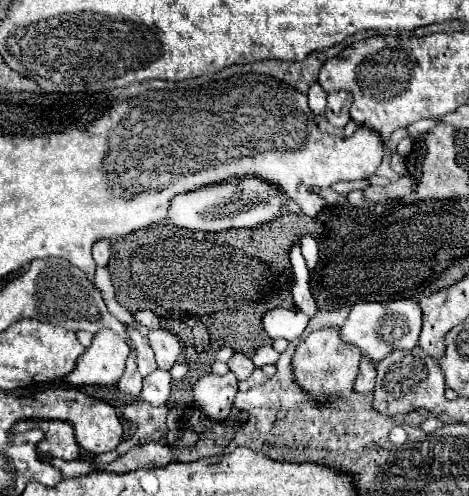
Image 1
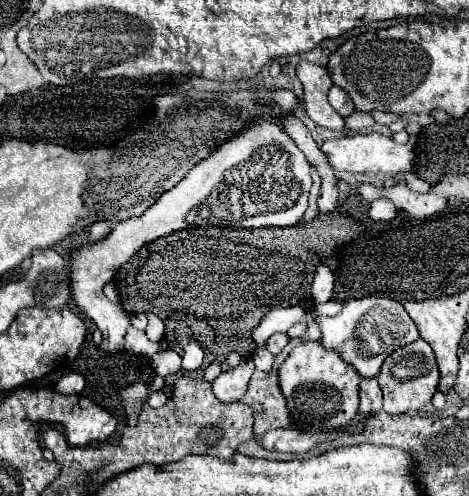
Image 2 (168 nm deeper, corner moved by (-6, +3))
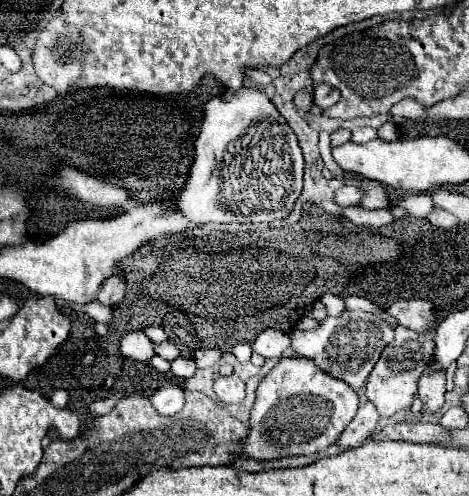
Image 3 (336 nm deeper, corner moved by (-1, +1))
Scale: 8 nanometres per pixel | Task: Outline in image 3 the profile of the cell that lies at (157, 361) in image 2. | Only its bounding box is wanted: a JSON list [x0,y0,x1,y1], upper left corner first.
[169,357,195,379]

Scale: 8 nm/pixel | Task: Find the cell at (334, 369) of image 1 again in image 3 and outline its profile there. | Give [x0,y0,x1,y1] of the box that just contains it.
[239,359,359,461]

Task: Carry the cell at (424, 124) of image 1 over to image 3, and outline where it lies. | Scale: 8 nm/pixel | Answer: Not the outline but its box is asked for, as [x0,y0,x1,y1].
[351,127,379,143]

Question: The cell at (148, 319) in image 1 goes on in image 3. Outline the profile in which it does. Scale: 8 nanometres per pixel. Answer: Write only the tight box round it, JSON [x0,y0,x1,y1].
[119,331,153,362]

